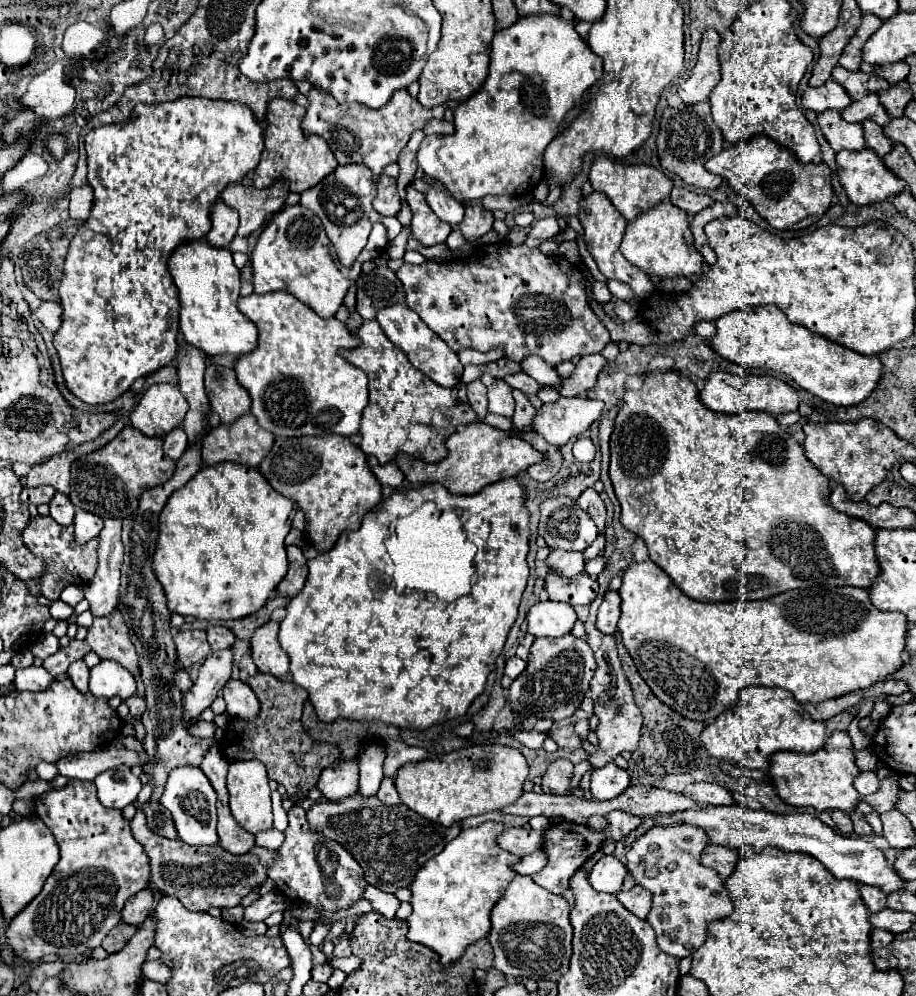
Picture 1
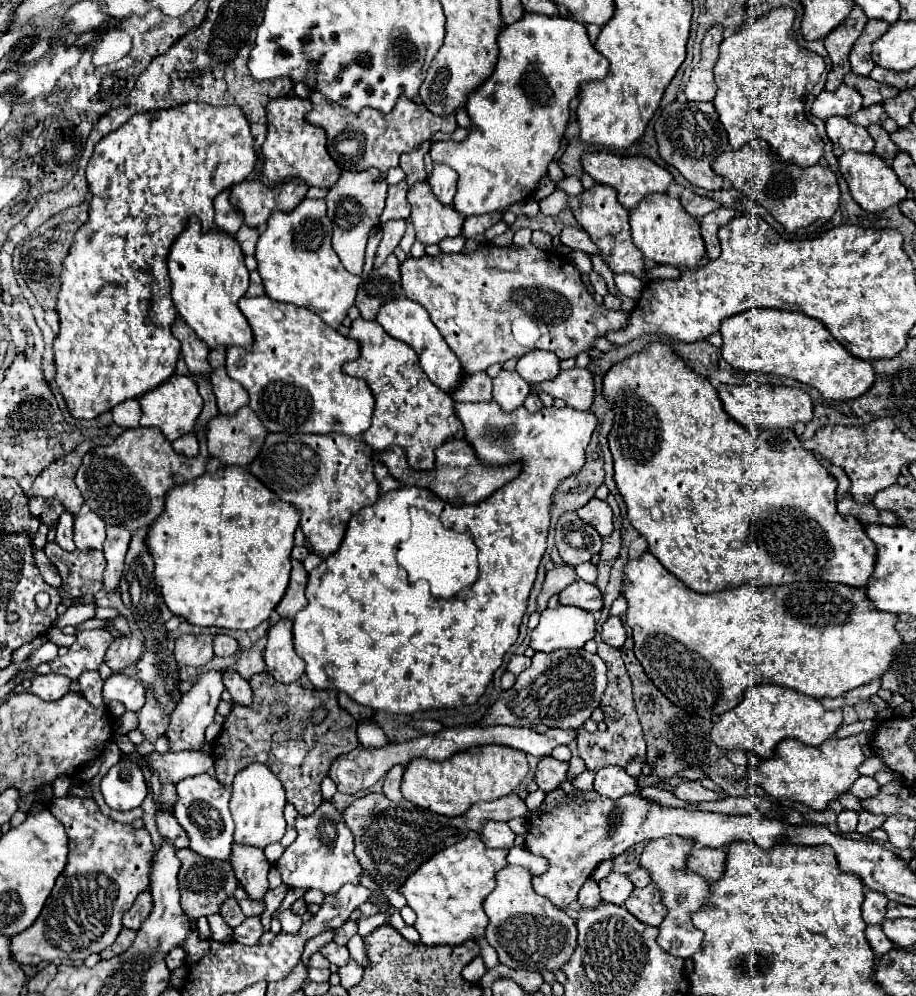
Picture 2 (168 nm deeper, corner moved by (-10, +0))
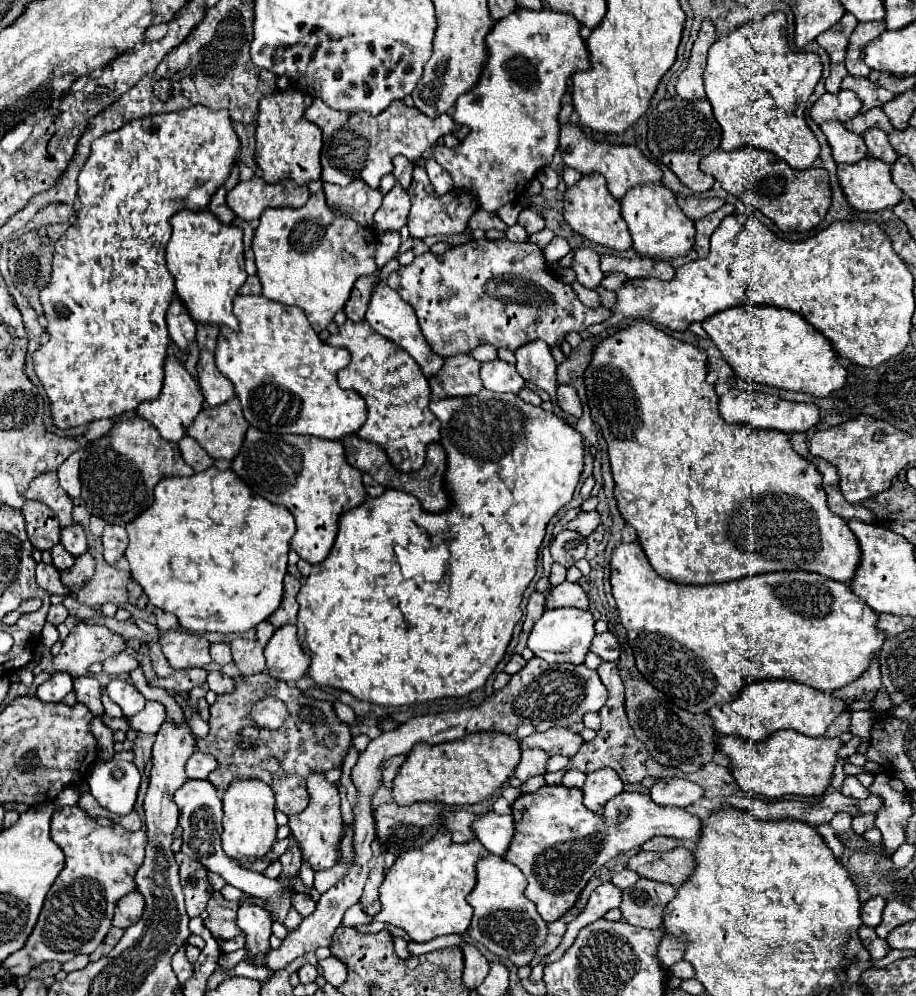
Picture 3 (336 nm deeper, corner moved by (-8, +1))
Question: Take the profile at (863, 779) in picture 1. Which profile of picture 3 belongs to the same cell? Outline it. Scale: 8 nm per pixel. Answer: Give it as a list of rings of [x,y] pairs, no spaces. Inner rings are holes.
[[[848,775],[844,779],[844,785],[842,785],[842,793],[846,797],[854,797],[854,799],[866,799],[870,795],[870,789],[866,789],[856,775]]]

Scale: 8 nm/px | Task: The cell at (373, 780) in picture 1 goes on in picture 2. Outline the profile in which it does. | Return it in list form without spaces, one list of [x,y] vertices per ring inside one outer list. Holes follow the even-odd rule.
[[[372,718],[358,720],[358,740],[362,746],[382,746],[388,744],[388,738],[384,736],[382,728]]]

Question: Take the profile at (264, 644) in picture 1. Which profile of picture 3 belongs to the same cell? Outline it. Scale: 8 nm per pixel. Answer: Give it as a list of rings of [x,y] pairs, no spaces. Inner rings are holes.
[[[292,623],[274,631],[268,645],[264,647],[264,657],[268,675],[286,683],[304,677],[310,665],[310,657],[302,651],[296,635],[296,625]]]

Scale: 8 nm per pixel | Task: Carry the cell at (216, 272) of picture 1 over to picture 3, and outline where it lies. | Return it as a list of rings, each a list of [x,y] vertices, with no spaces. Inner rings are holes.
[[[208,209],[178,211],[172,217],[172,237],[166,245],[166,265],[174,277],[176,295],[196,323],[226,325],[238,331],[238,319],[232,313],[232,301],[244,285],[248,273],[244,269],[242,231],[234,225],[220,223]]]

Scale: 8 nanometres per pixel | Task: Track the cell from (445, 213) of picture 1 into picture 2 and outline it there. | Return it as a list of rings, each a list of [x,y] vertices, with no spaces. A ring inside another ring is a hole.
[[[434,164],[432,176],[428,178],[428,184],[432,186],[436,198],[440,198],[440,202],[444,204],[452,204],[454,192],[456,192],[456,178],[458,174],[444,164]]]

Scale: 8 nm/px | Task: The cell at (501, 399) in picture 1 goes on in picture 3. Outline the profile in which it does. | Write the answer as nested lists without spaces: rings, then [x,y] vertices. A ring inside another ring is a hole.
[[[496,359],[492,363],[482,363],[480,377],[486,389],[496,393],[520,393],[524,387],[524,379],[518,375],[516,367],[510,363],[504,363],[502,359]]]

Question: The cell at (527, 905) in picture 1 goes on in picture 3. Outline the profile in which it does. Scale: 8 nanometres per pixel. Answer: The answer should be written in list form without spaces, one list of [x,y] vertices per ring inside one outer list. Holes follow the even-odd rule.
[[[488,855],[478,863],[478,881],[474,891],[468,895],[468,903],[474,907],[474,917],[468,935],[480,941],[488,951],[502,959],[508,959],[516,967],[528,965],[536,951],[546,943],[548,923],[542,921],[536,905],[524,895],[526,877],[522,877],[516,865],[510,865],[498,855]]]

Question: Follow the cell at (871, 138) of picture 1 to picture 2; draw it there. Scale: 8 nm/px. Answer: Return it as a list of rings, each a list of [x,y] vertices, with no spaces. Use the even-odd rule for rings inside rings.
[[[868,126],[866,130],[868,130],[868,134],[874,140],[874,154],[878,154],[884,160],[892,160],[898,154],[894,142],[890,140],[888,132],[884,132],[884,128],[880,128],[880,126]]]

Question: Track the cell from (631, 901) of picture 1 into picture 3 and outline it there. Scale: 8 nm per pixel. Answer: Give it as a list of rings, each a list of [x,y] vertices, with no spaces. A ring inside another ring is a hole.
[[[642,879],[622,891],[622,919],[636,927],[658,929],[664,921],[664,909],[674,895],[676,891],[672,885]]]

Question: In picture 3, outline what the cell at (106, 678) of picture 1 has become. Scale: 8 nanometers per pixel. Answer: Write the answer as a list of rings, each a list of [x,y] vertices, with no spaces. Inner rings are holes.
[[[112,679],[106,685],[106,693],[114,703],[118,703],[122,707],[126,717],[132,717],[144,709],[146,699],[136,691],[136,687],[132,683],[128,683],[124,679]]]

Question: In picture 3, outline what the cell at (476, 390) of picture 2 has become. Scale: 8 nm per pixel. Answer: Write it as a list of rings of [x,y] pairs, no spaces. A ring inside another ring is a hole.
[[[472,355],[448,357],[442,371],[436,377],[430,377],[430,389],[434,399],[448,397],[468,397],[484,389],[480,379],[480,361]]]

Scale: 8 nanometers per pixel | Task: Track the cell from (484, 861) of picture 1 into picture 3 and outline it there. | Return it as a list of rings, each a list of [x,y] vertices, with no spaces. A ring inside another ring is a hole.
[[[448,831],[438,833],[434,841],[422,849],[402,853],[390,871],[386,871],[386,879],[380,887],[382,911],[374,915],[374,921],[402,927],[408,937],[418,943],[448,933],[466,933],[474,913],[468,895],[476,885],[476,861],[488,855],[490,851],[480,841],[454,843]]]

